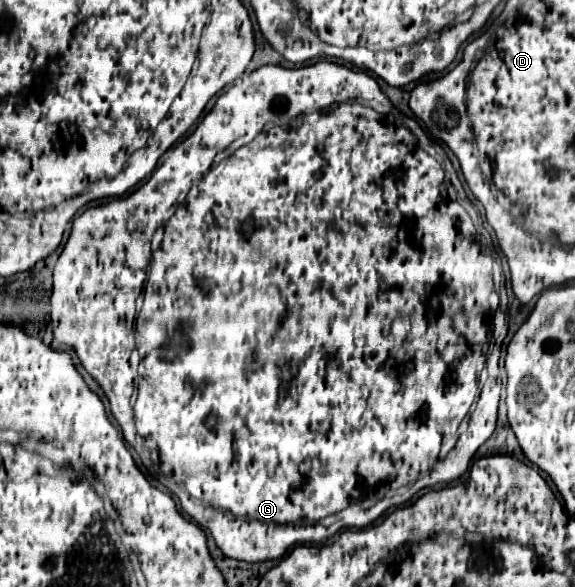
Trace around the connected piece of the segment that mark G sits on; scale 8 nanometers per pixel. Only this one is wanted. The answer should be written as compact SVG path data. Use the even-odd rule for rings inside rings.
M320 60L314 63L314 65L302 66L298 69L286 68L278 64L264 65L264 67L252 71L252 73L248 73L248 75L244 75L242 79L238 79L238 83L232 83L230 87L226 87L224 93L218 97L216 105L212 107L212 111L208 111L206 117L198 123L196 130L185 138L184 141L176 144L179 146L169 150L170 159L168 163L156 168L150 180L143 184L137 191L130 193L128 197L120 197L120 199L108 201L108 203L104 203L104 205L90 207L90 209L86 209L80 217L76 217L74 223L72 223L68 241L66 241L66 245L64 245L64 249L62 249L62 253L60 253L60 257L58 257L58 261L56 261L56 267L54 267L54 289L52 289L52 299L50 299L50 301L52 301L52 313L50 313L50 317L52 317L54 337L56 337L60 343L64 343L66 347L74 347L74 349L76 349L76 353L78 353L78 357L80 357L84 369L86 369L86 371L98 381L98 385L104 389L104 393L106 393L106 397L108 397L108 401L110 401L110 411L112 411L112 415L116 417L116 421L118 421L120 427L124 427L124 423L122 423L120 419L126 417L126 415L132 415L132 409L134 409L134 427L136 427L138 435L142 437L142 447L146 445L146 449L152 451L152 463L154 463L154 467L158 469L158 473L162 473L162 477L168 477L168 479L176 481L178 487L180 487L180 489L178 489L178 491L180 491L178 499L180 504L182 504L182 514L189 515L185 517L195 524L200 525L202 529L206 529L206 531L214 537L218 549L220 549L226 557L240 559L240 561L248 561L248 563L278 559L278 557L282 557L292 545L298 545L298 543L318 543L318 541L322 541L322 539L332 537L338 529L344 529L344 527L356 527L356 529L368 527L368 525L374 523L384 511L388 511L390 507L398 507L398 505L406 503L414 493L418 493L420 489L424 489L424 487L428 487L428 485L430 485L430 487L432 487L432 485L446 485L446 483L444 483L444 477L436 477L436 479L432 477L434 471L438 471L436 467L438 467L438 463L440 463L438 453L440 453L440 447L442 447L442 439L444 439L446 435L454 435L454 433L456 433L460 421L462 421L464 415L468 413L466 409L468 409L470 405L474 405L474 401L478 399L478 395L480 395L479 399L476 401L472 413L470 413L468 431L466 431L466 435L460 435L460 437L458 437L458 441L456 441L456 445L454 445L454 457L448 457L448 469L454 465L454 475L448 475L448 485L450 485L450 481L462 477L462 475L468 471L470 459L474 457L474 453L478 451L478 447L480 447L482 443L486 443L486 439L490 439L490 435L492 435L494 429L496 429L496 413L498 413L501 395L498 373L496 373L496 371L490 371L488 385L483 385L481 393L479 383L484 383L487 378L486 361L488 359L489 343L493 338L494 313L497 310L501 310L501 314L505 316L509 313L509 300L506 294L506 287L512 287L510 265L508 265L506 255L504 255L504 260L496 259L496 252L502 252L502 249L500 249L496 231L492 229L492 225L490 225L488 219L486 219L486 209L484 209L484 206L479 207L476 204L465 206L467 201L470 202L470 199L463 188L456 170L443 149L434 141L427 146L418 145L418 139L404 127L402 121L396 121L396 119L394 119L394 115L390 113L390 109L394 109L394 107L392 107L392 103L384 97L384 93L380 91L376 79L372 79L372 77L366 75L366 73L354 73L354 71L346 69L344 65L338 65L338 63L328 60ZM276 99L282 101L282 105L284 105L284 101L286 101L288 107L286 107L286 109L278 109L278 105L272 103L272 101L276 101ZM250 133L258 133L258 135L250 141L250 139L246 137L246 135L250 135ZM244 137L246 137L246 141L248 141L244 147L236 149L236 153L234 153L230 159L222 159L218 165L213 165L217 153L226 149L230 143L234 143L234 141L238 141L238 139L244 139ZM166 191L168 191L168 199L170 199L170 201L168 201L168 207L176 205L176 203L180 203L180 205L176 205L176 213L172 213L172 217L168 217L168 219L164 221L164 239L162 239L162 245L160 245L158 251L152 253L152 235L154 235L154 231L156 231L156 225L152 225L152 229L150 229L150 225L144 225L144 229L140 227L140 215L142 215L142 213L140 213L140 211L142 211L140 207L146 207L146 201L152 203L152 201L162 201L162 199L166 199L166 197L164 197ZM432 285L440 287L440 293L444 291L444 295L440 295L440 299L442 299L440 303L442 303L442 305L440 305L440 307L436 305L436 311L440 311L440 315L438 315L436 319L432 319L432 325L436 325L436 329L432 329L432 333L436 333L436 337L432 337L432 345L428 345L428 359L436 357L436 353L442 351L442 355L444 355L444 357L442 357L442 359L444 359L442 363L438 363L438 361L430 361L430 363L428 363L426 357L422 357L422 353L420 353L420 345L422 345L422 341L424 341L422 335L426 333L426 311L430 309L430 297L438 293L438 291L434 291ZM142 291L144 291L144 305L142 305L140 317L138 317L138 331L134 333L136 301L138 301L138 297L142 295ZM176 301L178 301L178 303L182 301L180 305L182 305L182 309L184 309L184 315L188 315L188 309L190 309L190 311L194 311L194 307L198 309L198 301L204 301L204 305L200 305L200 309L198 309L198 317L194 317L194 325L190 327L190 333L192 333L192 331L196 333L196 339L198 339L198 345L200 345L200 359L204 359L204 365L200 363L200 359L196 359L196 355L192 357L192 353L190 353L190 345L188 345L188 343L192 343L192 339L188 341L188 335L174 335L174 333L172 333L174 325L172 325L170 313L176 313ZM134 347L136 347L136 351L138 351L138 355L140 355L140 361L138 361L138 399L136 399L136 403L134 403L134 407L132 407L132 405L130 405L130 397L132 397L132 391L134 391L134 375L132 375L132 369L130 369L130 355L132 355ZM204 367L206 367L206 377L212 377L212 385L204 385L204 383L202 383L202 379L204 379L204 377L202 377L202 375L204 375ZM200 389L208 389L208 401L200 401L200 397L196 397L196 393L200 393Z

